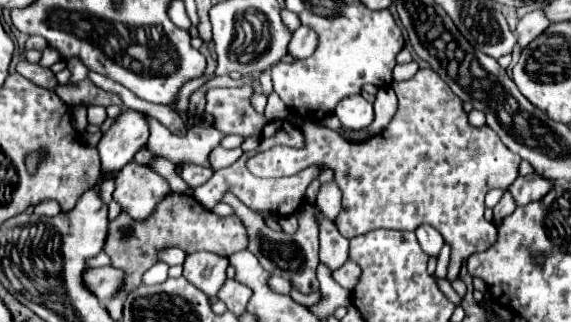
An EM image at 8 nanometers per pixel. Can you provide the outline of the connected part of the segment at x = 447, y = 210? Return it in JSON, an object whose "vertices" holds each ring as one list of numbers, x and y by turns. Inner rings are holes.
{"vertices":[[420,69,408,81,394,81,392,89,398,97,398,113,392,123,370,137,368,141,350,143,340,137,336,131,326,129,316,123,304,125,304,147,286,147,276,145,270,151,256,153,248,161,248,169,262,178,280,178,295,175,312,163,324,163,336,175,336,183,342,189,342,211,338,215,336,227,346,237,352,239,356,235,364,235,372,229,398,229,398,231,414,231,418,225,428,223,438,229,446,243,452,247,450,265,448,265,448,281,458,279,463,261,472,253,486,251,498,231,494,223,484,219,484,195,490,189,506,189,518,177,520,157,502,145,500,137,490,127,472,127,468,123,468,115,462,109,462,99,458,99,450,87,440,79,440,75,432,69]]}

